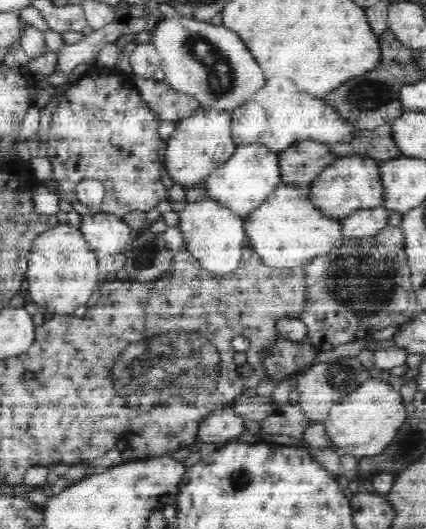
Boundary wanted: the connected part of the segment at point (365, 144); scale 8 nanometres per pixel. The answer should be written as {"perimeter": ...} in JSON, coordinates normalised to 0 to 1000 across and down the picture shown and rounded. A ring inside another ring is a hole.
{"perimeter":[[[897,234],[866,246],[843,246],[838,253],[847,253],[847,257],[833,257],[838,265],[779,270],[782,289],[793,299],[843,293],[876,299],[876,304],[892,308],[944,295],[930,267],[923,265],[920,242],[913,234]]]}

